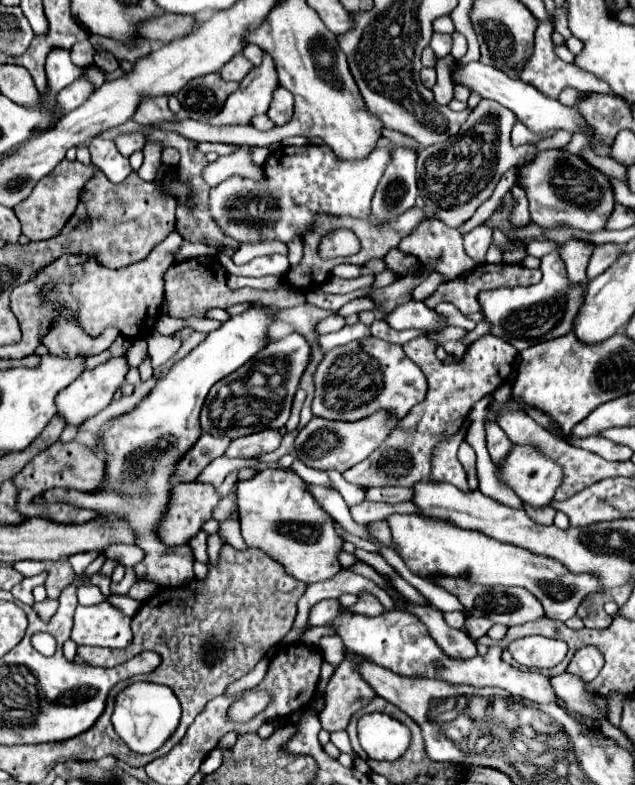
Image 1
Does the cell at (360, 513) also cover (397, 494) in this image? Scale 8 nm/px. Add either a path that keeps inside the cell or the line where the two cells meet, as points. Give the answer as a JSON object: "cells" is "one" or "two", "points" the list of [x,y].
{"cells":"two","points":[[366,499],[368,501],[375,501],[378,503],[380,501],[383,503],[402,503],[406,501],[411,501]]}

